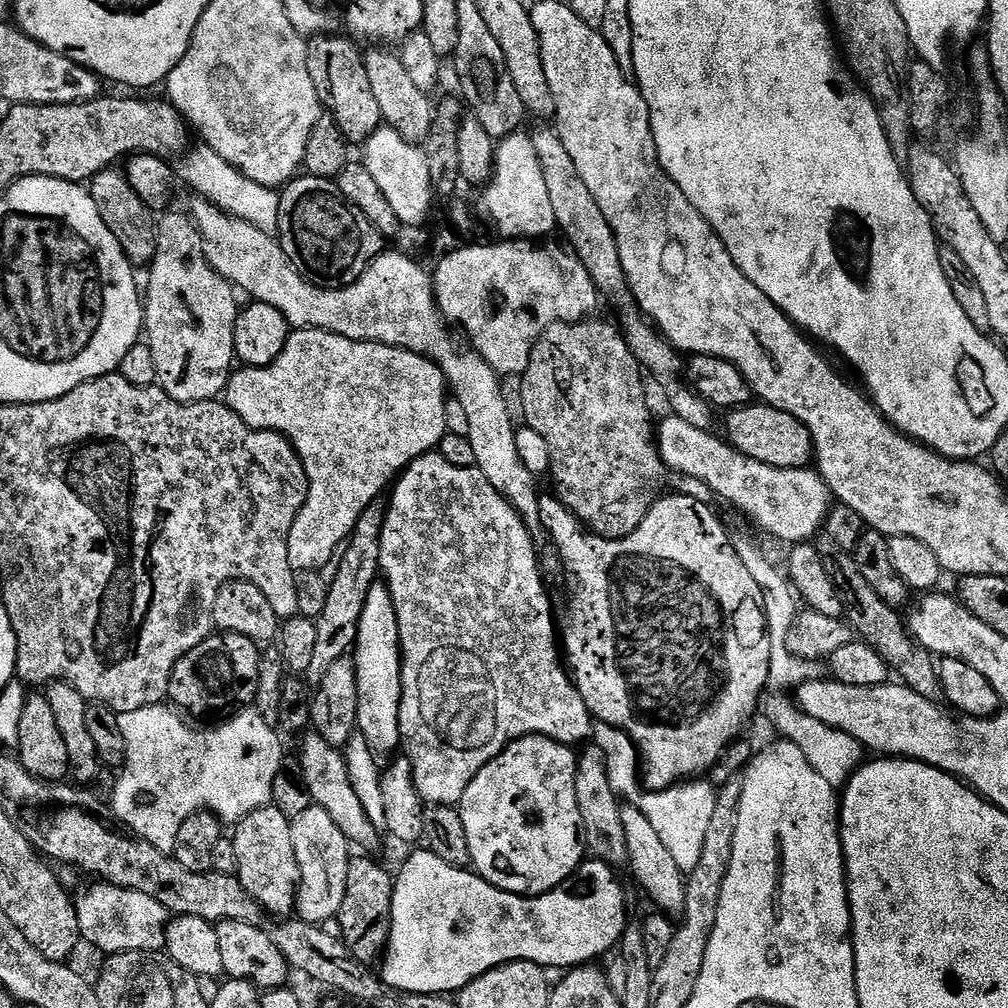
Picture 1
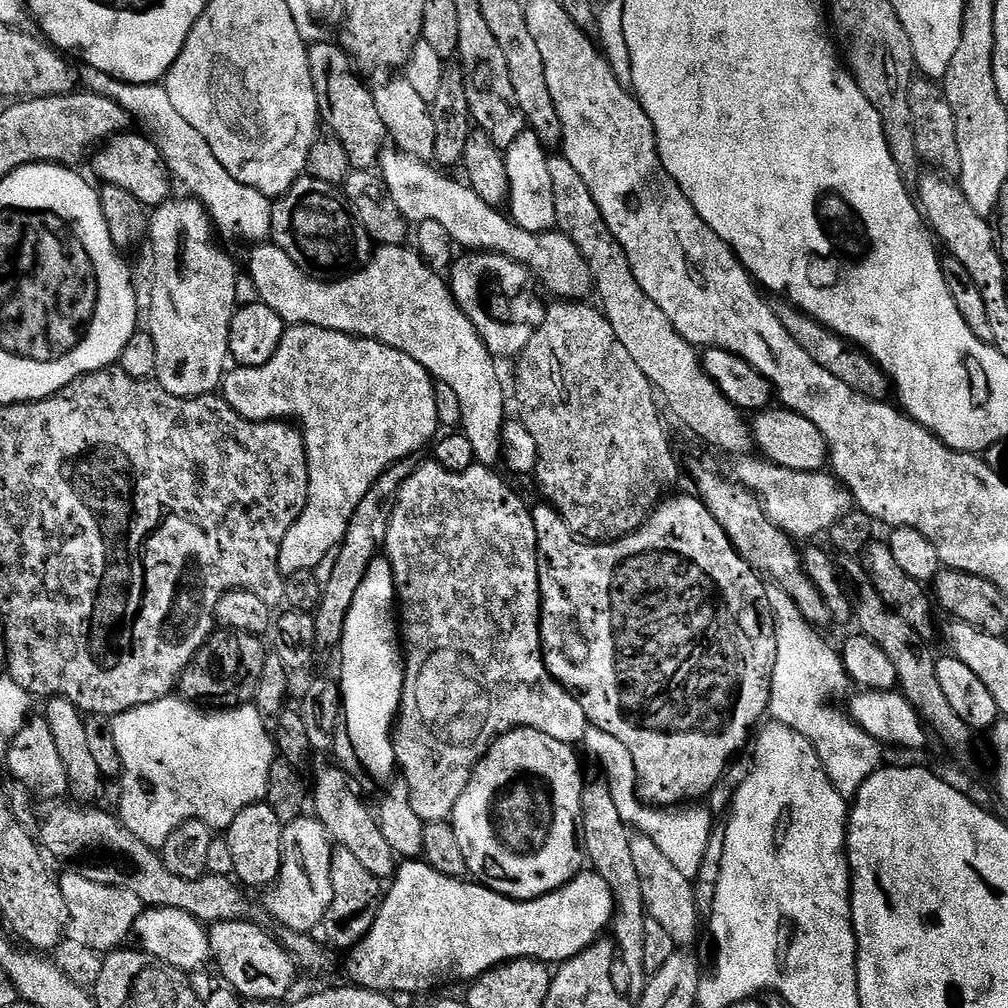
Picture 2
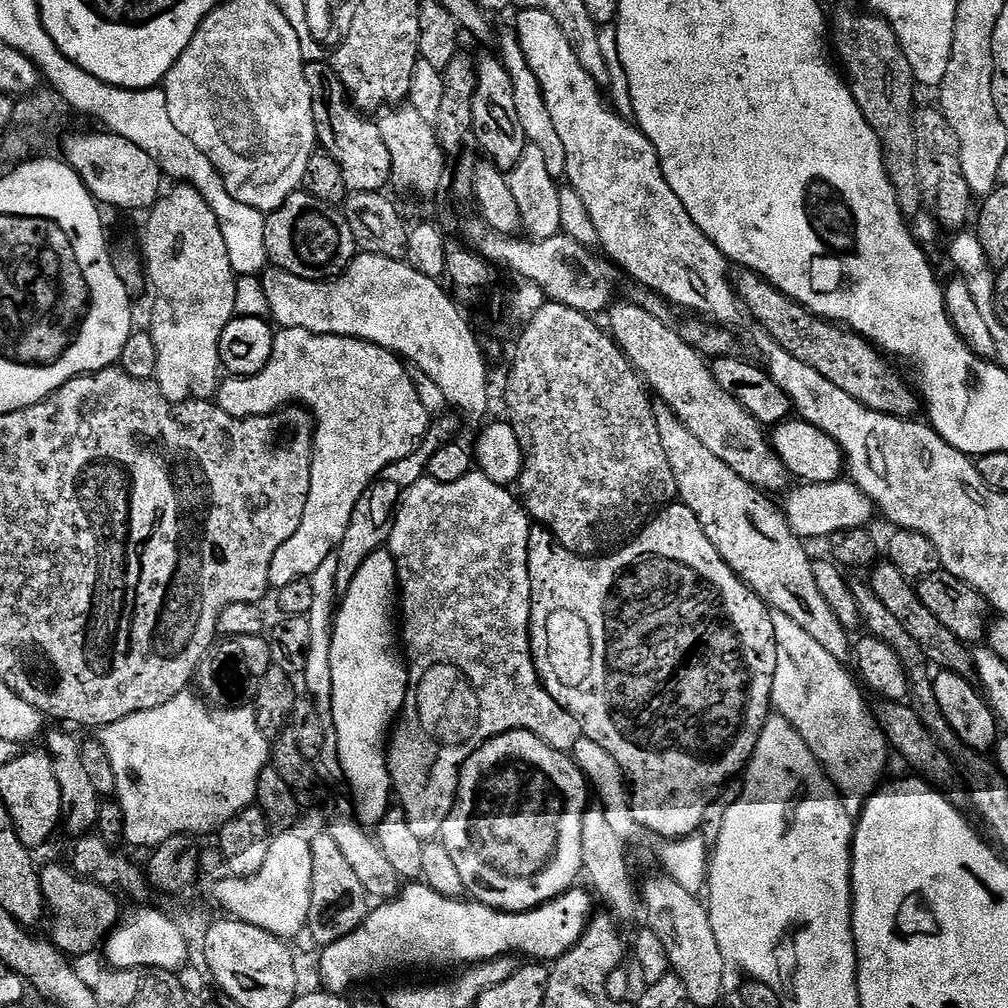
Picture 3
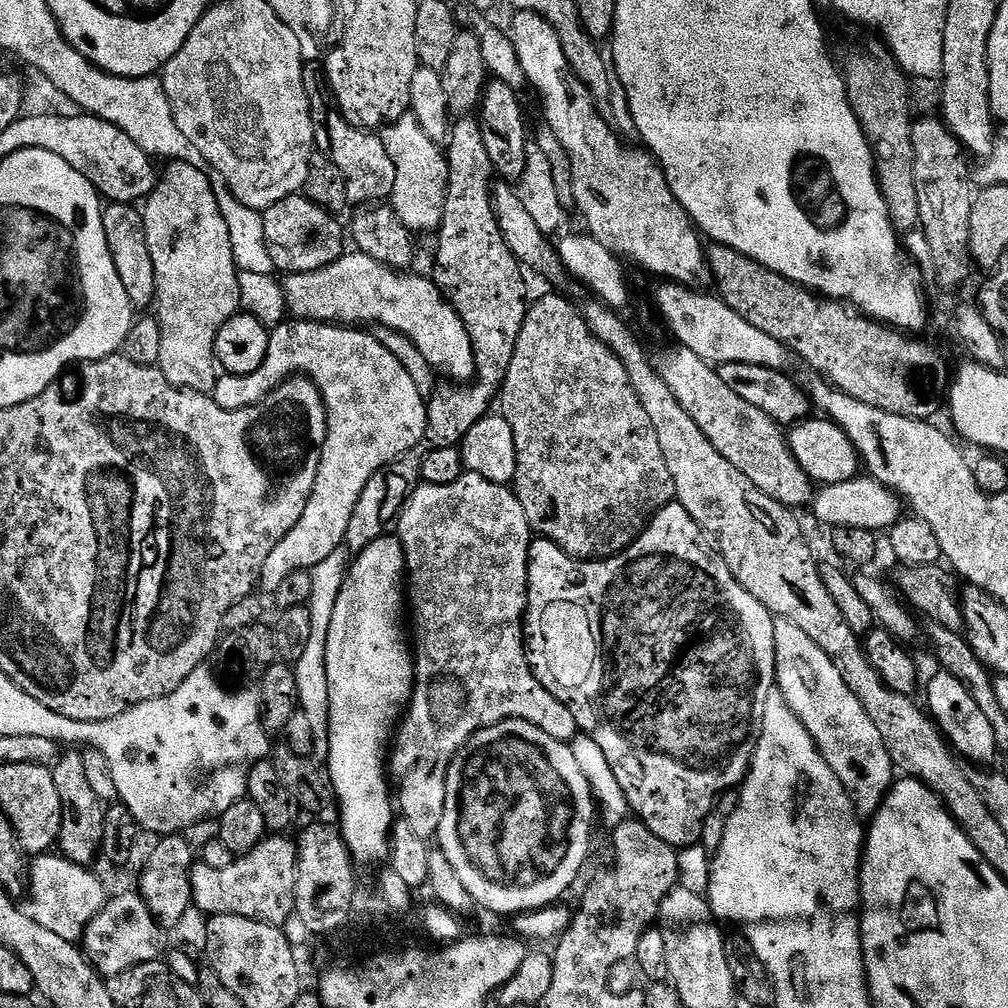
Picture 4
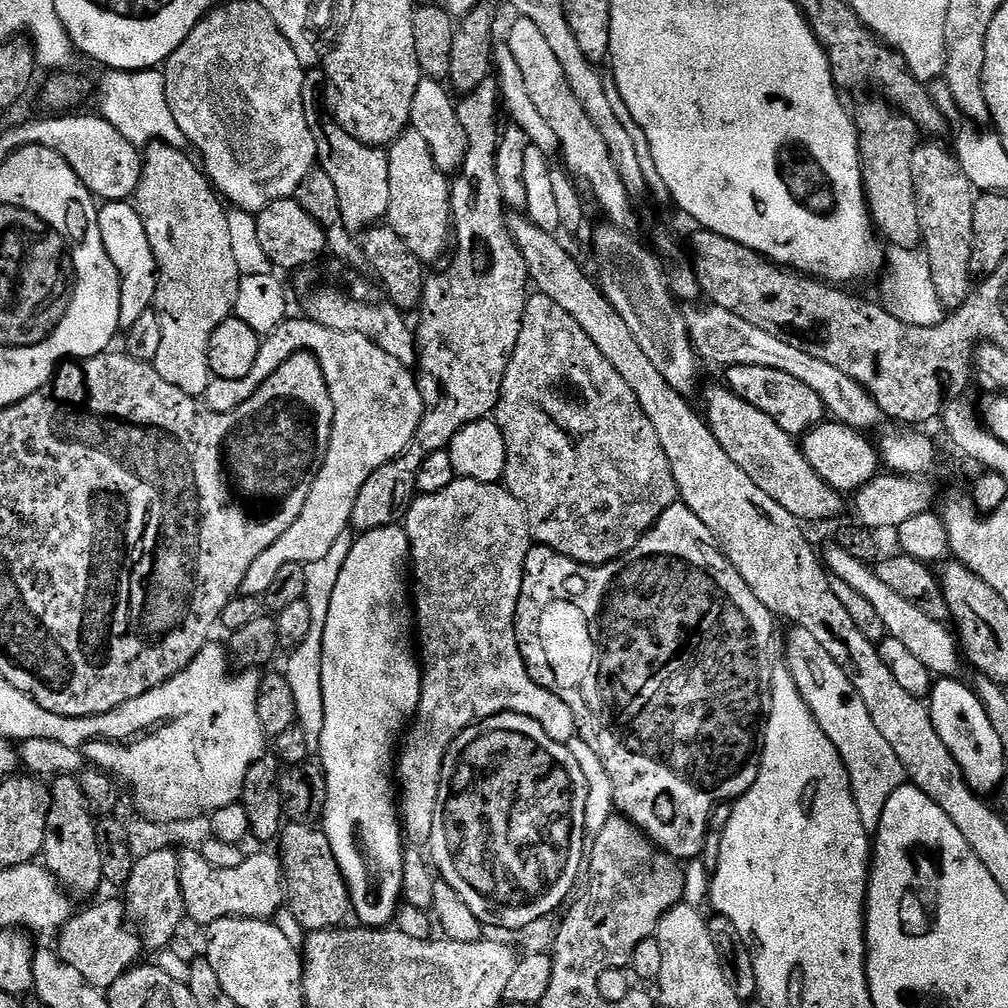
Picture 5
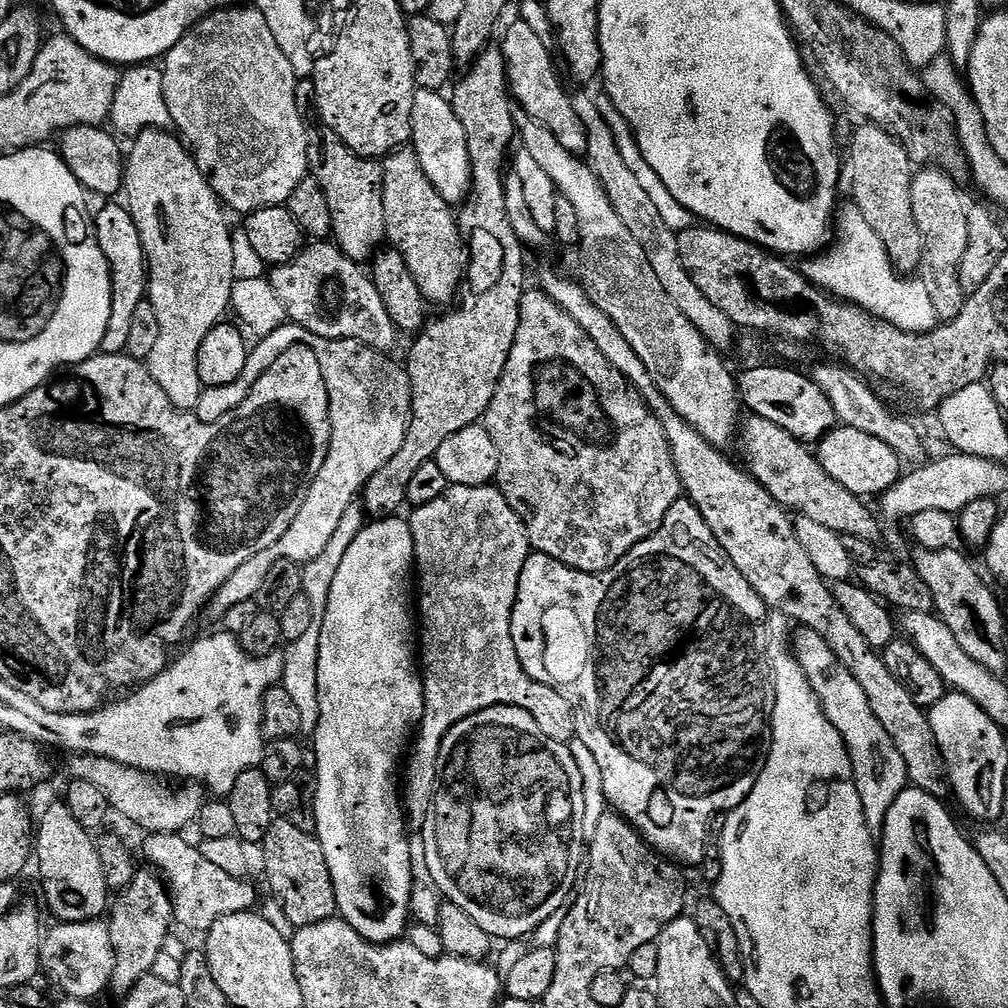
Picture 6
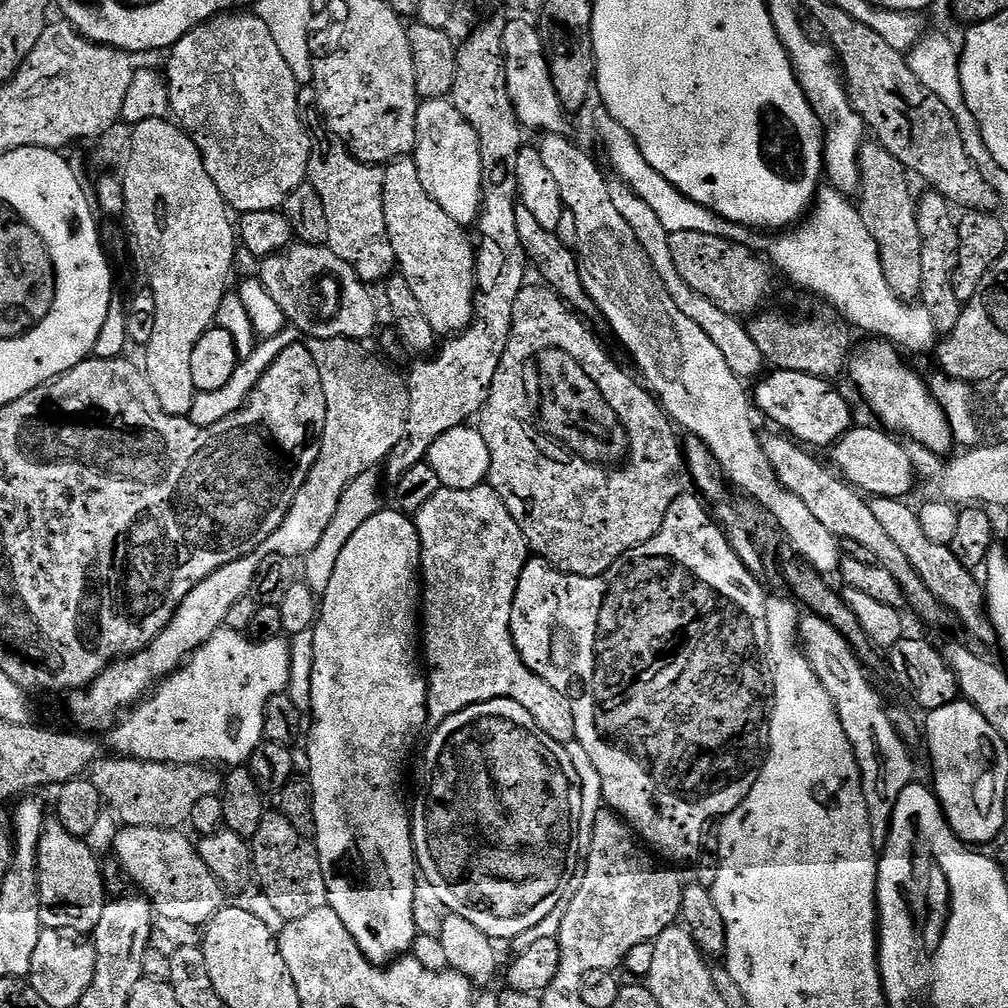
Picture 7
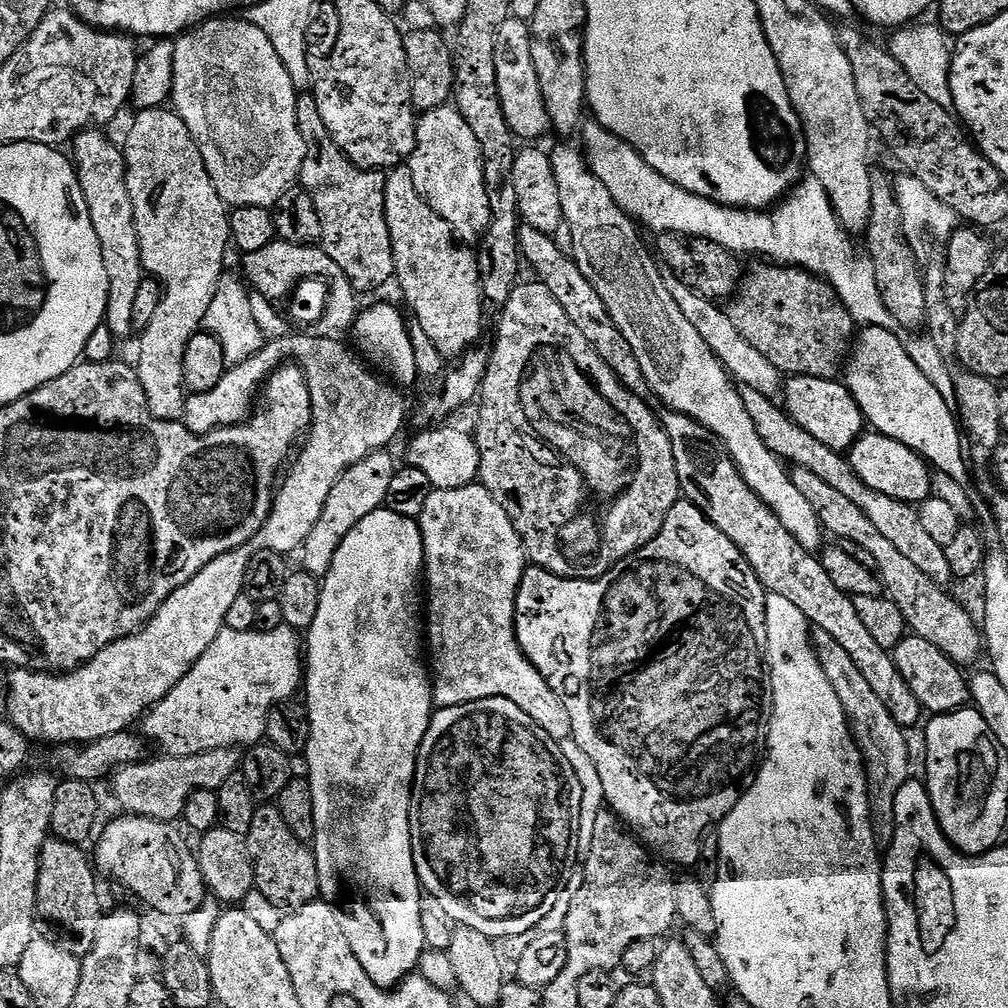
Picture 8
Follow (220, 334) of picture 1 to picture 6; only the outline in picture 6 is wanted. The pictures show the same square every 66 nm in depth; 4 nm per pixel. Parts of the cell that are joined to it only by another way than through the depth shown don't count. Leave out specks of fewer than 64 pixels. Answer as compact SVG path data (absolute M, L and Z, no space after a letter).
M148 128L134 138L132 149L126 152L126 173L123 195L128 195L126 207L133 216L147 260L147 297L158 314L159 337L147 358L148 373L166 390L175 408L191 412L198 406L202 385L198 378L198 349L206 334L229 315L234 278L233 229L224 217L225 205L210 182L198 170L196 157L179 135L163 128Z

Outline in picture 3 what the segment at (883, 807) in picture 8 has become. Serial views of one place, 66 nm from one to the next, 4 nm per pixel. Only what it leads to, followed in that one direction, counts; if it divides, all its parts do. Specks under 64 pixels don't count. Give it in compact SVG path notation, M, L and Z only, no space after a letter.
M778 611L772 612L774 622L774 638L778 646L778 666L774 670L774 686L772 687L772 702L775 711L785 716L802 734L803 740L810 746L825 772L831 777L837 791L844 798L844 804L849 811L858 812L873 792L877 791L883 781L883 774L888 764L890 745L883 729L875 720L874 714L868 710L868 704L856 685L857 677L844 669L845 665L826 646L818 646L794 618Z

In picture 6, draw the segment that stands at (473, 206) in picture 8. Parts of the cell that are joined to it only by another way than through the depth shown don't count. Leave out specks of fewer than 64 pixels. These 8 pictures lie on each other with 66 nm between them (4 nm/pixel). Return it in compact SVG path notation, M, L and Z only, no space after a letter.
M425 88L417 91L412 111L411 143L438 194L442 194L442 198L450 205L463 205L468 199L468 189L472 187L470 150L466 142L466 130L462 130L462 122L458 122L458 114L454 114L451 99L443 91L431 92Z

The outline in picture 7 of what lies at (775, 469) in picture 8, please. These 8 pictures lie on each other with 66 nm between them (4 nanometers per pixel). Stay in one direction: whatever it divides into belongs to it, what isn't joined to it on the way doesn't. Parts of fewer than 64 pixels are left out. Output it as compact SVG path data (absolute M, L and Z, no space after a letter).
M544 132L541 135L541 140L538 141L538 147L542 156L542 163L550 170L550 175L553 176L554 182L558 182L558 190L562 190L562 202L565 209L574 214L575 227L578 230L578 242L574 249L576 254L576 261L578 262L578 270L582 274L582 282L584 289L588 291L588 297L596 303L597 313L602 317L608 319L608 324L612 327L612 332L618 339L624 343L624 348L630 355L636 359L636 364L640 367L639 375L642 377L643 383L647 385L653 396L660 402L661 408L664 409L669 420L673 425L685 428L685 433L688 436L697 436L702 442L706 442L706 446L718 458L720 469L724 471L727 483L732 484L736 488L741 488L750 499L756 504L761 504L766 511L772 515L773 520L777 526L780 527L782 535L788 539L788 544L801 556L803 563L809 568L813 568L815 572L821 574L839 573L840 562L842 559L842 544L841 541L834 534L830 534L830 530L826 530L826 526L822 526L822 522L818 522L818 518L814 518L814 513L808 509L799 498L794 494L790 494L790 490L786 490L786 486L782 486L782 482L778 482L778 474L774 474L774 466L770 466L770 458L766 458L766 450L764 449L764 442L761 433L756 433L756 420L752 417L754 413L754 400L746 389L745 381L741 380L739 376L734 374L734 370L730 370L730 365L726 362L726 357L718 351L718 346L714 346L714 342L710 342L710 337L702 331L702 326L696 325L695 322L690 322L690 318L686 318L686 314L682 314L682 310L678 310L678 306L674 303L674 298L670 298L670 294L666 290L666 286L662 286L662 278L658 278L658 274L654 270L654 266L650 266L650 258L646 258L646 250L642 250L642 246L638 246L638 238L634 238L634 230L630 230L630 226L626 226L626 222L622 218L622 214L618 214L618 209L614 207L614 202L610 202L610 190L608 189L609 177L604 176L605 169L599 168L596 165L596 160L588 152L583 152L578 145L572 141L568 136L560 136L556 132Z

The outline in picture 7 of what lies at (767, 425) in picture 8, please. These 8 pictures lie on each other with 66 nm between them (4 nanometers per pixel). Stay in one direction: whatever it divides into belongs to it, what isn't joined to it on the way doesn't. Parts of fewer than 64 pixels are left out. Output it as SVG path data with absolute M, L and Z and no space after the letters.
M878 496L871 501L871 506L882 530L886 530L887 536L902 549L902 554L906 554L906 562L914 566L926 590L930 590L930 594L934 594L934 598L938 598L938 602L943 604L951 615L953 612L960 619L961 626L978 643L995 645L997 643L996 631L988 617L988 606L981 581L979 579L976 581L972 577L975 576L973 569L962 566L962 562L954 558L949 545L933 542L923 533L919 511L915 507L911 508L908 502L903 499L895 500Z

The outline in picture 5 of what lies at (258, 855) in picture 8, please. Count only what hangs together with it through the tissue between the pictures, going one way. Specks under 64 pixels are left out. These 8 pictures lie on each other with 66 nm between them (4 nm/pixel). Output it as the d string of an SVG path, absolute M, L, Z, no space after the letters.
M285 823L278 837L278 855L284 866L286 877L286 908L287 911L302 922L305 933L321 932L327 928L339 928L345 923L344 920L352 912L352 899L348 896L348 888L344 885L344 879L340 873L338 862L334 858L334 850L330 850L330 842L326 834L319 827L311 824Z

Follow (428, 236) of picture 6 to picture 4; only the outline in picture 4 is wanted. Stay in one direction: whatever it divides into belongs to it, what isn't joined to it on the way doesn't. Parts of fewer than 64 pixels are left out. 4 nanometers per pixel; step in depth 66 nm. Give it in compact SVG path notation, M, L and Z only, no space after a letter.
M411 114L398 117L393 124L387 125L382 132L386 154L394 162L394 190L390 206L398 214L400 221L409 232L435 233L444 221L444 199L448 189L448 157L445 149L435 144L422 130L422 126Z

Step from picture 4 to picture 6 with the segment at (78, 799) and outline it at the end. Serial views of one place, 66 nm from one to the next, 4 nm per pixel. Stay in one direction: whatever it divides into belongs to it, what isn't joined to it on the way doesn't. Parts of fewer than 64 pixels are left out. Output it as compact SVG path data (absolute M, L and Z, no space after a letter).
M67 803L52 804L38 816L38 827L34 832L34 860L40 863L44 898L57 921L73 924L99 920L109 911L110 891L102 872L96 840L93 833L74 818Z

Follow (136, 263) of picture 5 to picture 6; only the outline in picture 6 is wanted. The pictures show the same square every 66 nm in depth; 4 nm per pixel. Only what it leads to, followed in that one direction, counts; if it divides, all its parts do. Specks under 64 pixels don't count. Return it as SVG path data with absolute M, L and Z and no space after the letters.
M108 202L100 212L95 213L93 224L98 244L111 266L111 312L110 323L105 337L100 343L101 353L107 356L121 355L127 346L133 313L142 300L147 297L147 260L141 235L133 216L125 205Z

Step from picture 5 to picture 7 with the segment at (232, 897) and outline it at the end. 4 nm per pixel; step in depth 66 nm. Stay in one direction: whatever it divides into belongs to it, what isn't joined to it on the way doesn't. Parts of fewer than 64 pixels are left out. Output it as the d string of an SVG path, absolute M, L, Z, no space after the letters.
M121 827L116 836L115 859L120 861L131 883L148 897L155 911L176 924L207 925L225 907L226 890L214 878L196 852L196 844L171 828Z

